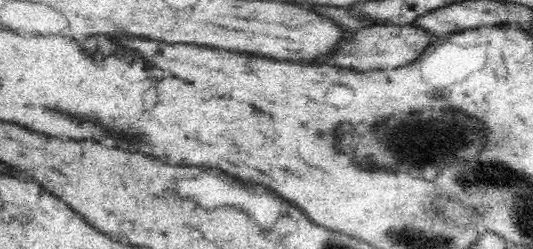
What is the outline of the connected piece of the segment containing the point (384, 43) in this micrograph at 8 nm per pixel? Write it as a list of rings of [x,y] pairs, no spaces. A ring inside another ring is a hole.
[[[376,24],[356,30],[355,36],[348,36],[344,42],[343,49],[340,52],[336,52],[336,56],[324,61],[318,61],[318,65],[340,66],[341,68],[360,70],[360,72],[399,68],[418,60],[437,38],[440,37],[420,26]]]

